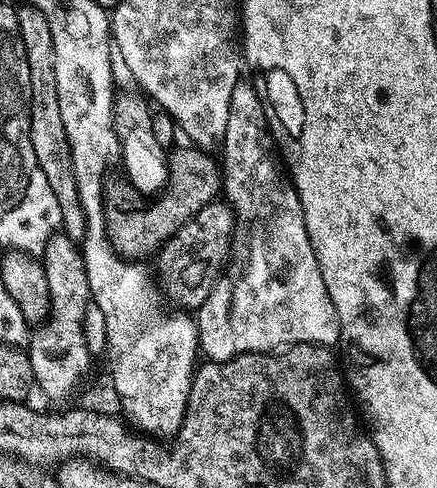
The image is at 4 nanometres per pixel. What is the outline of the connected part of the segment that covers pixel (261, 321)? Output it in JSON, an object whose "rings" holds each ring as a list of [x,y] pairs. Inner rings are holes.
{"rings":[[[239,82],[233,89],[233,97],[229,97],[229,125],[225,125],[222,151],[221,191],[238,222],[247,223],[247,263],[232,262],[226,274],[215,282],[215,288],[207,300],[198,307],[200,352],[210,362],[223,363],[254,351],[275,353],[297,343],[318,343],[321,347],[338,344],[337,309],[333,309],[329,289],[325,289],[325,277],[321,277],[315,250],[309,241],[299,193],[291,183],[284,164],[277,158],[277,148],[267,126],[263,102],[250,82]]]}

